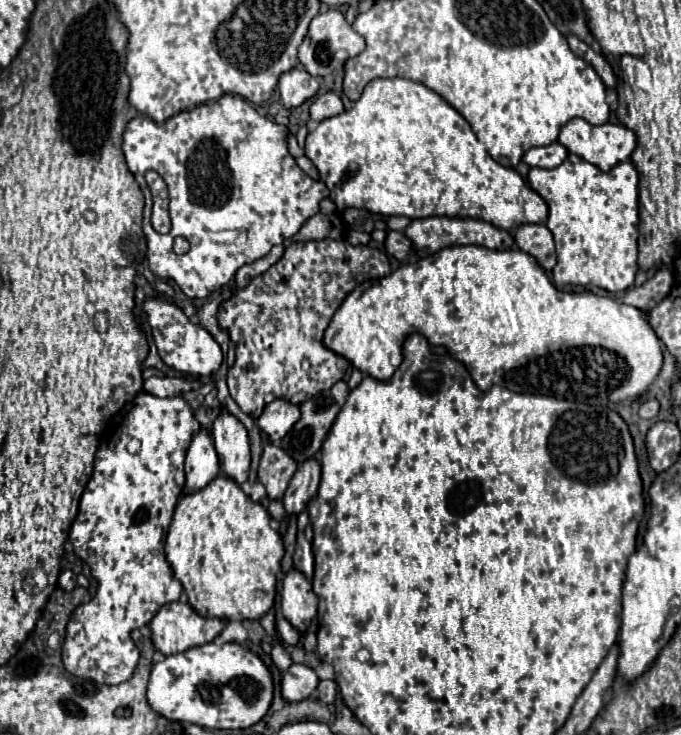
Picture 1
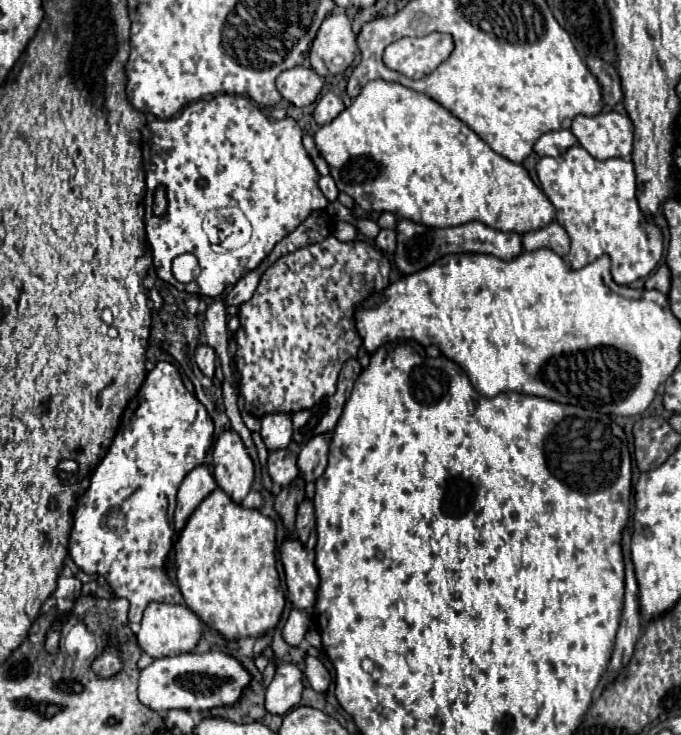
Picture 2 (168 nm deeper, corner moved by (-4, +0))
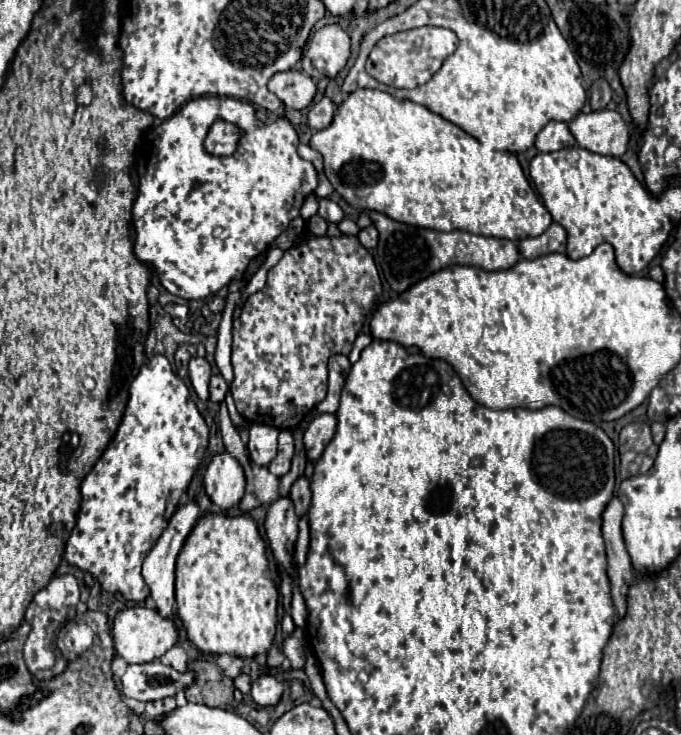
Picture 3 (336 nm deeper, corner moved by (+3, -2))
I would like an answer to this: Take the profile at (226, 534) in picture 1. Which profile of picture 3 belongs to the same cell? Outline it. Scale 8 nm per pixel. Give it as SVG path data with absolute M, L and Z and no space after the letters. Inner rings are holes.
M205 514L197 520L177 558L175 598L187 638L199 650L253 658L271 648L279 592L271 578L265 541L251 516Z

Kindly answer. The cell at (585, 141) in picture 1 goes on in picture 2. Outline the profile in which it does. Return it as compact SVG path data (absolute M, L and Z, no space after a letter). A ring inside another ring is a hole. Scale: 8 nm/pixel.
M600 112L596 116L576 116L572 120L574 136L596 160L630 158L632 154L632 122L618 112Z

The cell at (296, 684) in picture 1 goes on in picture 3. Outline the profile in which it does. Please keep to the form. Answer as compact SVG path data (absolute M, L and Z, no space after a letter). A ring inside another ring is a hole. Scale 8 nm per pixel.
M265 674L261 678L257 678L251 686L251 696L253 700L263 706L263 708L269 708L269 706L277 706L283 698L283 682L277 678L277 676L271 676L271 674Z

